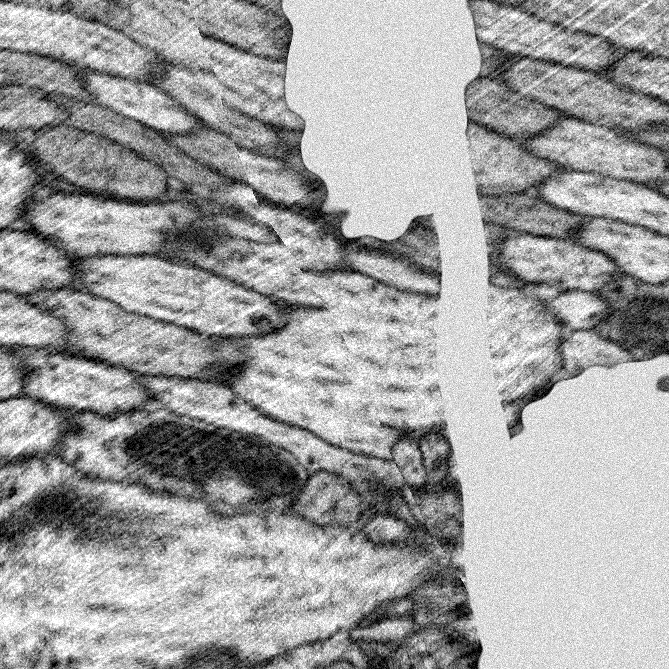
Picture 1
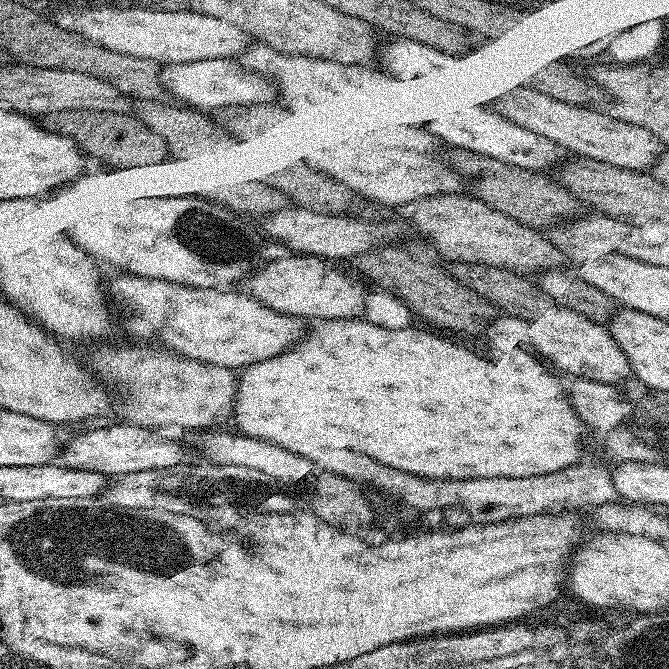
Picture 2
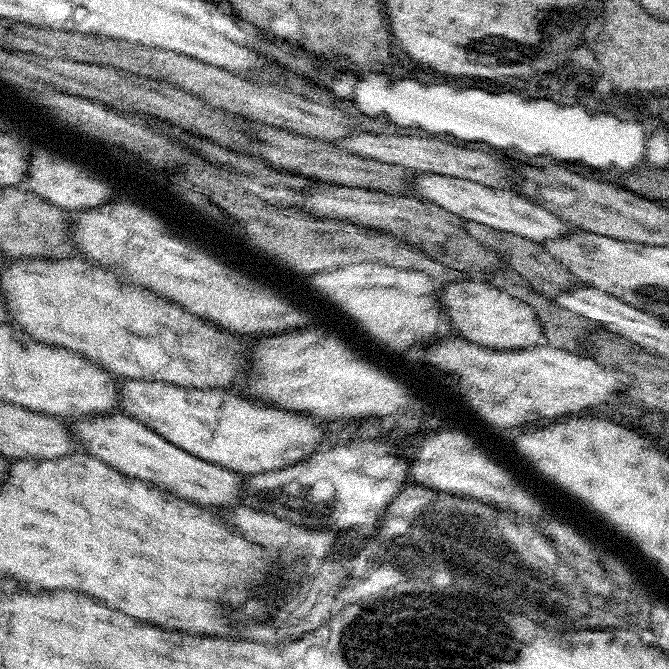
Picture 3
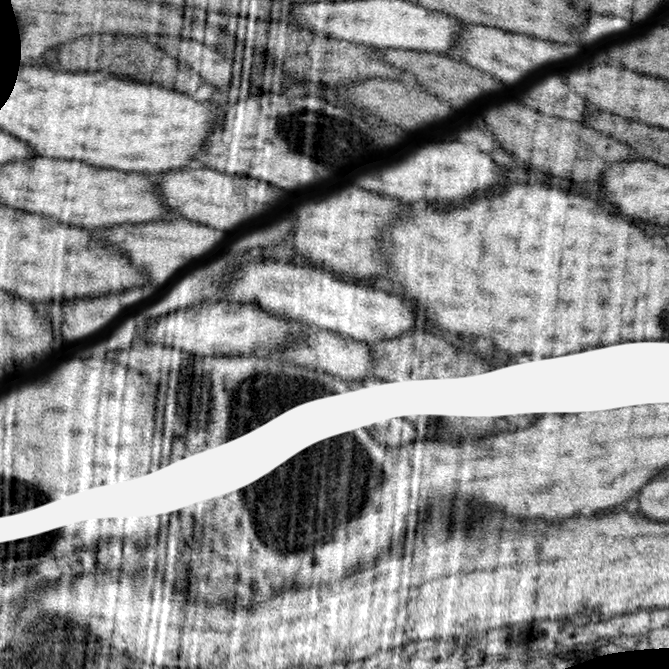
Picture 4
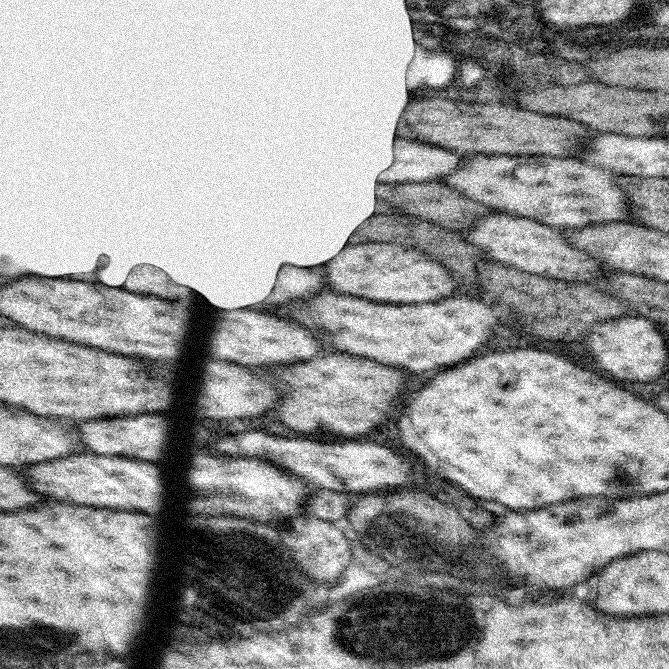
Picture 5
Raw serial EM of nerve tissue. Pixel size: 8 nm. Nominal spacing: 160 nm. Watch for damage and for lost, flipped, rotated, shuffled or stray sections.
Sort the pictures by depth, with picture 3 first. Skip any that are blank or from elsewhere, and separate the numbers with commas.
3, 5, 4, 2, 1

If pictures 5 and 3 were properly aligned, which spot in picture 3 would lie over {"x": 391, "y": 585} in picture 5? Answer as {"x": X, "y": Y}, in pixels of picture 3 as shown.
{"x": 404, "y": 590}

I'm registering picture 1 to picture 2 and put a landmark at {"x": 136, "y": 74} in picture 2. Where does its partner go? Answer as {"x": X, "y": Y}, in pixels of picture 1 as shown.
{"x": 119, "y": 96}

